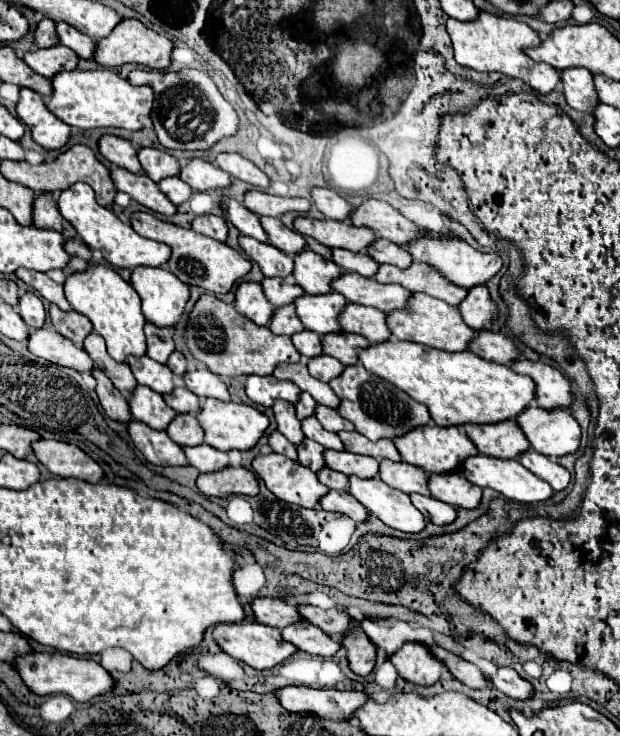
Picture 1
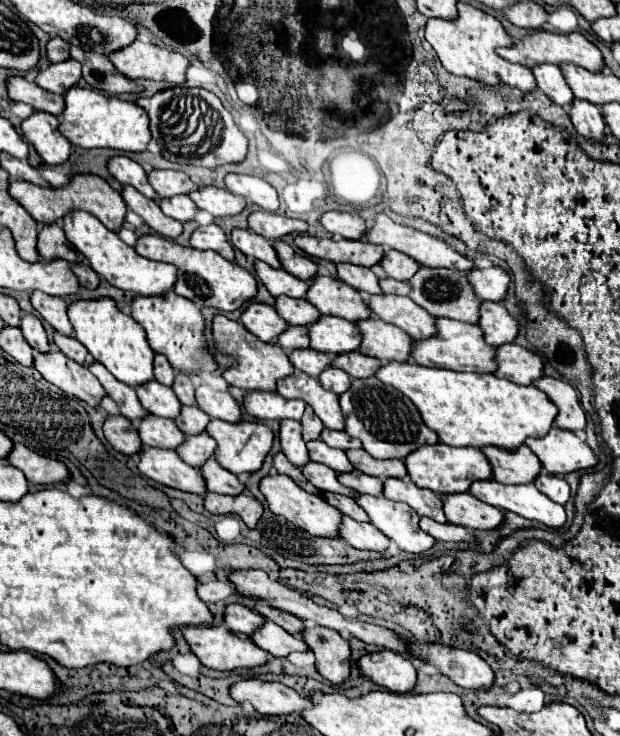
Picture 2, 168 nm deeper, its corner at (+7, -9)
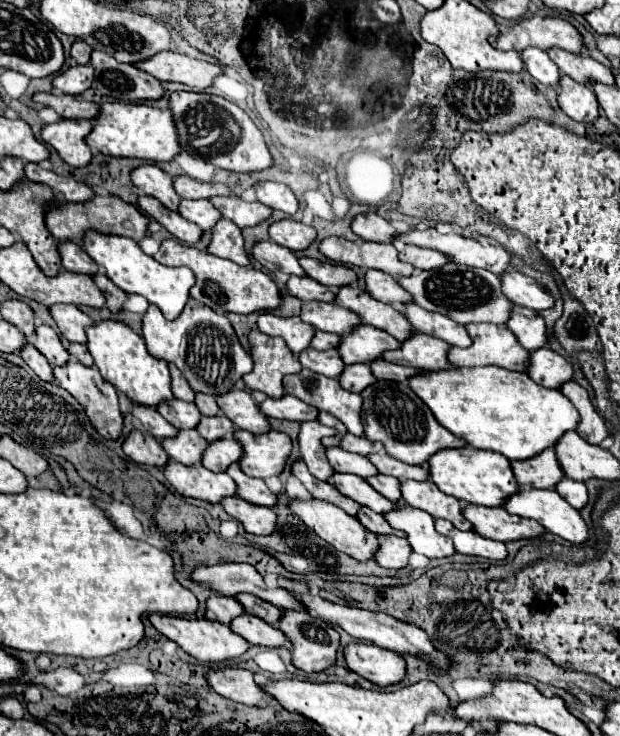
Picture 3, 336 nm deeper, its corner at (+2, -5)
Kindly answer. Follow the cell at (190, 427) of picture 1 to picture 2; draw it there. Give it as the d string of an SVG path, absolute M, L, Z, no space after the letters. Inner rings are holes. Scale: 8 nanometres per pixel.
M208 433L188 435L180 447L176 447L176 453L180 459L192 467L200 467L208 457L212 457L212 451L216 449L216 441Z

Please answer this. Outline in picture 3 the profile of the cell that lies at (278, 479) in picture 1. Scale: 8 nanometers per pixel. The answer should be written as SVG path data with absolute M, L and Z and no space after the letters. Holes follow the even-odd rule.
M297 499L289 507L291 507L293 513L297 513L301 517L301 521L307 527L311 527L321 539L325 539L327 543L331 543L337 551L347 553L349 557L353 557L357 561L371 561L371 559L375 559L375 555L379 551L377 535L373 535L371 531L367 531L359 523L357 517L351 517L343 509L339 509L339 507L331 505L331 503L325 503L325 501L317 501L317 499L313 499L313 501L301 501L301 499Z

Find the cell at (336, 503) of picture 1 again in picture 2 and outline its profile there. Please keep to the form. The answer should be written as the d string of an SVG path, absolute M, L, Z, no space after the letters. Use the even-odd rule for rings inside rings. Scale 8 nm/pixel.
M342 515L340 523L340 537L358 549L374 549L374 551L386 551L390 545L390 539L378 531L372 523L360 523L348 515Z

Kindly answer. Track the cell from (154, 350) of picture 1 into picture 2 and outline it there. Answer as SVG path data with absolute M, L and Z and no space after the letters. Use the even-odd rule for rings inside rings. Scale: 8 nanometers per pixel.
M162 353L154 355L154 377L156 377L156 381L160 381L164 385L172 385L172 381L174 381L174 369Z

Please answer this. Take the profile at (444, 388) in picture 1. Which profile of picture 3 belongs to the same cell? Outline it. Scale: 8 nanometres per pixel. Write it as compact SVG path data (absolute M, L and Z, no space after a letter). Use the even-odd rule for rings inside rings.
M455 367L449 371L423 373L409 379L411 389L425 401L425 405L433 411L435 419L445 425L453 435L459 435L475 449L495 451L505 455L511 461L531 459L545 449L555 449L557 441L567 433L575 431L579 425L579 411L575 405L557 389L545 389L537 385L529 375L501 369L501 367Z

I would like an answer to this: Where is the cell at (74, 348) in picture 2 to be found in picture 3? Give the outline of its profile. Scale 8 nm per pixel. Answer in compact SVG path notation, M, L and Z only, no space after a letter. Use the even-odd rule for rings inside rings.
M71 343L71 347L69 347L69 353L71 353L71 357L73 357L75 361L79 361L79 363L83 363L83 365L87 365L87 367L93 367L93 357L89 355L89 351L87 351L87 345Z

